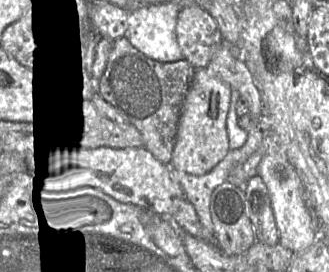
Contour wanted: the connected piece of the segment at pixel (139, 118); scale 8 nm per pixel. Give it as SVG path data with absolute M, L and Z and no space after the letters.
M123 36L113 41L105 71L96 84L97 92L106 102L116 108L130 124L137 128L143 139L143 147L158 161L167 165L172 158L182 106L195 71L195 68L185 59L170 63L150 59L133 47Z

